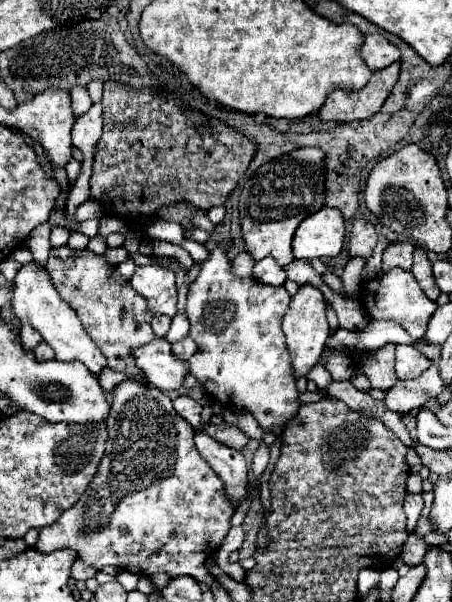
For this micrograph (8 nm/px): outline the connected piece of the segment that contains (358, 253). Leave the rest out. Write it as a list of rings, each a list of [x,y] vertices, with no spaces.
[[[354,219],[352,223],[352,231],[350,231],[350,239],[348,239],[348,257],[360,257],[364,261],[368,261],[372,257],[372,251],[378,243],[378,233],[374,229],[374,225],[366,219]]]

